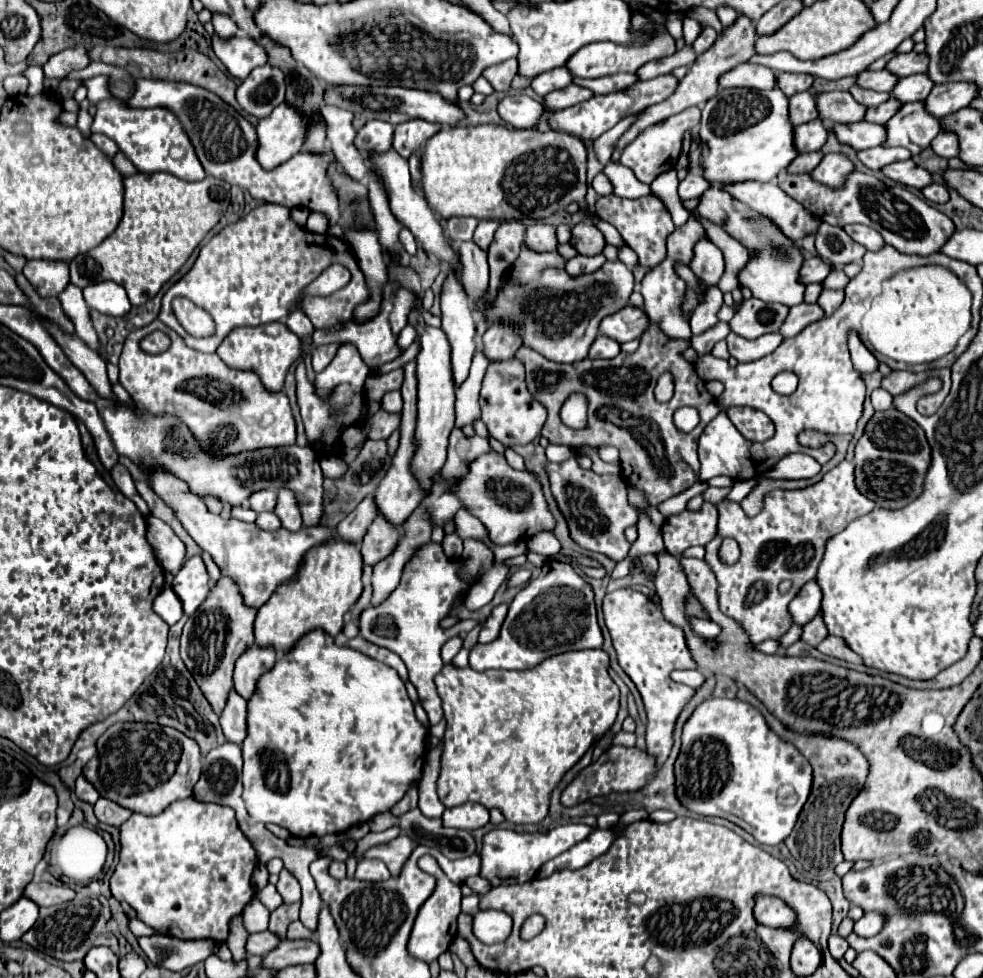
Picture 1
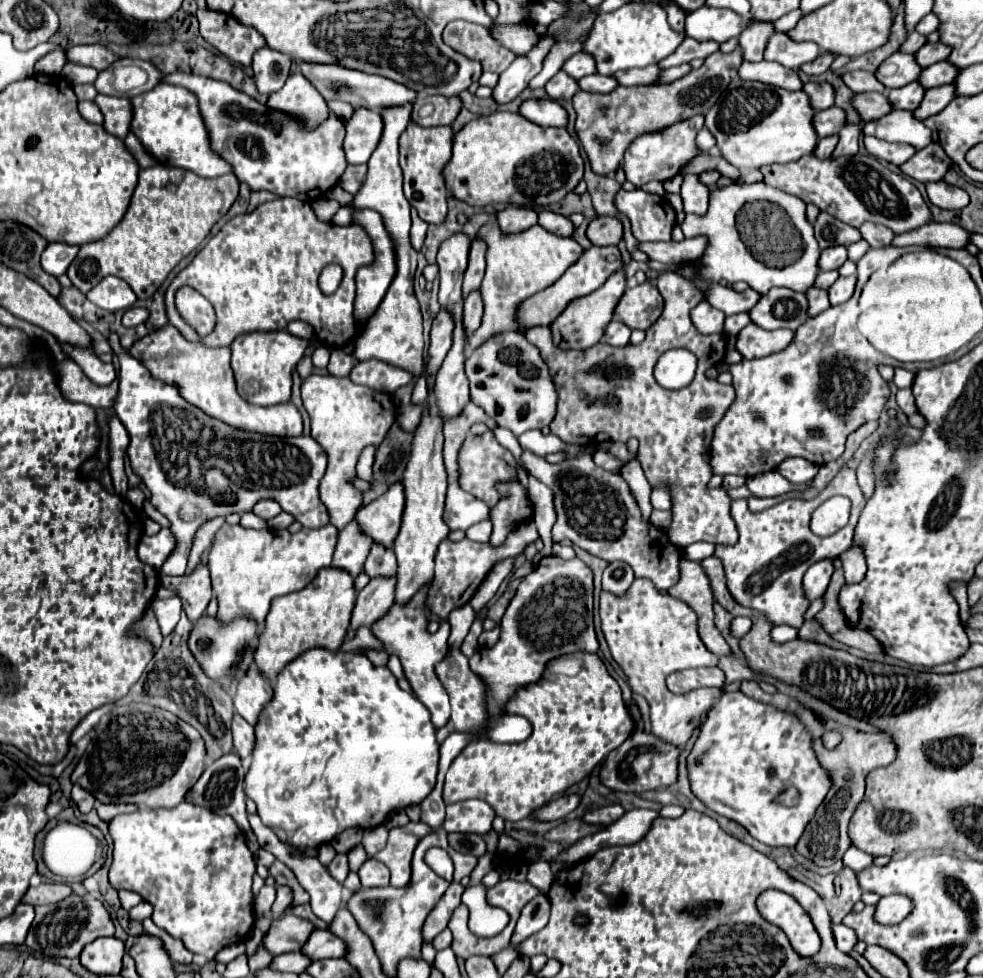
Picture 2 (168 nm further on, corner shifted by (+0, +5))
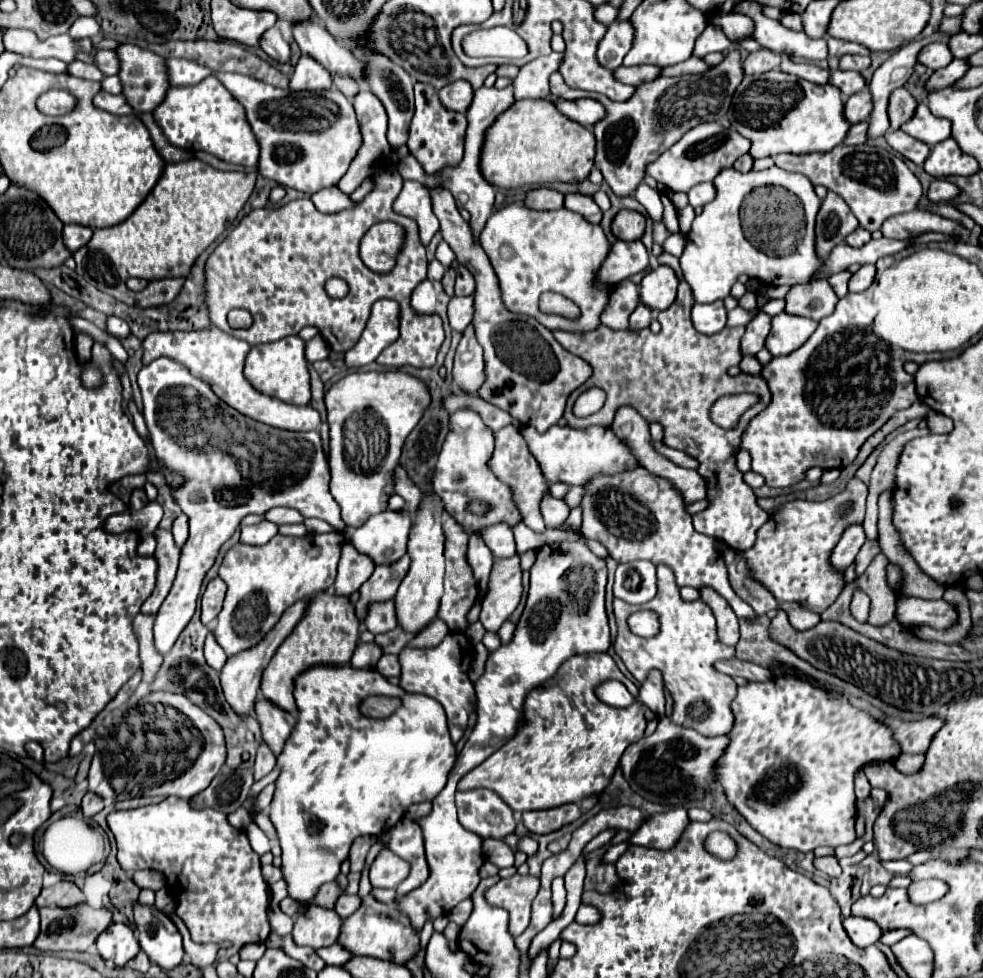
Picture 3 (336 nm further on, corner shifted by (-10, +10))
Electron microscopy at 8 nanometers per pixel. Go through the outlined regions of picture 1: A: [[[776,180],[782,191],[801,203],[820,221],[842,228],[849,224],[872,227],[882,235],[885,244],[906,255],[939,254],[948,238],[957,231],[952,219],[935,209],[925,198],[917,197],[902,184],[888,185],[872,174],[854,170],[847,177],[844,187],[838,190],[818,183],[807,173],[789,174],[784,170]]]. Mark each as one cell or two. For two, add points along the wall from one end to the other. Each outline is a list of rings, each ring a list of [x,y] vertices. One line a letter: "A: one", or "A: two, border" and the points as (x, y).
A: one

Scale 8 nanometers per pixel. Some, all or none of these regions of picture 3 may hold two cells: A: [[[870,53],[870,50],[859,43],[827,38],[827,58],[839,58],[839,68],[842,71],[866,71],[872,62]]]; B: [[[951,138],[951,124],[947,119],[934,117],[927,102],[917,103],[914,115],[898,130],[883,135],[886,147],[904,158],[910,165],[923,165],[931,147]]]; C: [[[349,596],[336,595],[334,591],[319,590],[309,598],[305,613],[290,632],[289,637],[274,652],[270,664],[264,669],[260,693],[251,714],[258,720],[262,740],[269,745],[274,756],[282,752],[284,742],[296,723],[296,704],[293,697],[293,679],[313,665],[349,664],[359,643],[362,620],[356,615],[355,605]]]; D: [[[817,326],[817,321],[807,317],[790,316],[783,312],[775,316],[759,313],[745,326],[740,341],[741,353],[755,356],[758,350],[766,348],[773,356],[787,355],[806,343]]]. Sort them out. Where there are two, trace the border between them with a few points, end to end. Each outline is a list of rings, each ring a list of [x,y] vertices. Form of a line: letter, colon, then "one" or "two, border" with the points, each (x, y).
A: two, border (869, 56), (845, 54), (839, 58)
B: two, border (899, 129), (925, 142), (930, 147)
C: two, border (259, 693), (275, 702), (279, 707), (285, 708), (294, 714)
D: two, border (771, 316), (770, 328), (764, 340), (765, 347)

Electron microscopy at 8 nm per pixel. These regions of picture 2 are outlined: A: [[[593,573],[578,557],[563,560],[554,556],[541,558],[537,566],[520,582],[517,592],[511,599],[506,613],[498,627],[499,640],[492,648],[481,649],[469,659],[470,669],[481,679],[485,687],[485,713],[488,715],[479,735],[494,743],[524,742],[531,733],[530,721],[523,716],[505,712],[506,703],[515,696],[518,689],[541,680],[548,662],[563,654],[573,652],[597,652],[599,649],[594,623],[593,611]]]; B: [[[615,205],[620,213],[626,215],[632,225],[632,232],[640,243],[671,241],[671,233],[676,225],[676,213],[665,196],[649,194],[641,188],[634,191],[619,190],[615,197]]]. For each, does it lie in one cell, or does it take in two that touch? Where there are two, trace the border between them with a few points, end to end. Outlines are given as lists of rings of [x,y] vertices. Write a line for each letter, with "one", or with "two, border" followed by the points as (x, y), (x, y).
A: one
B: one

